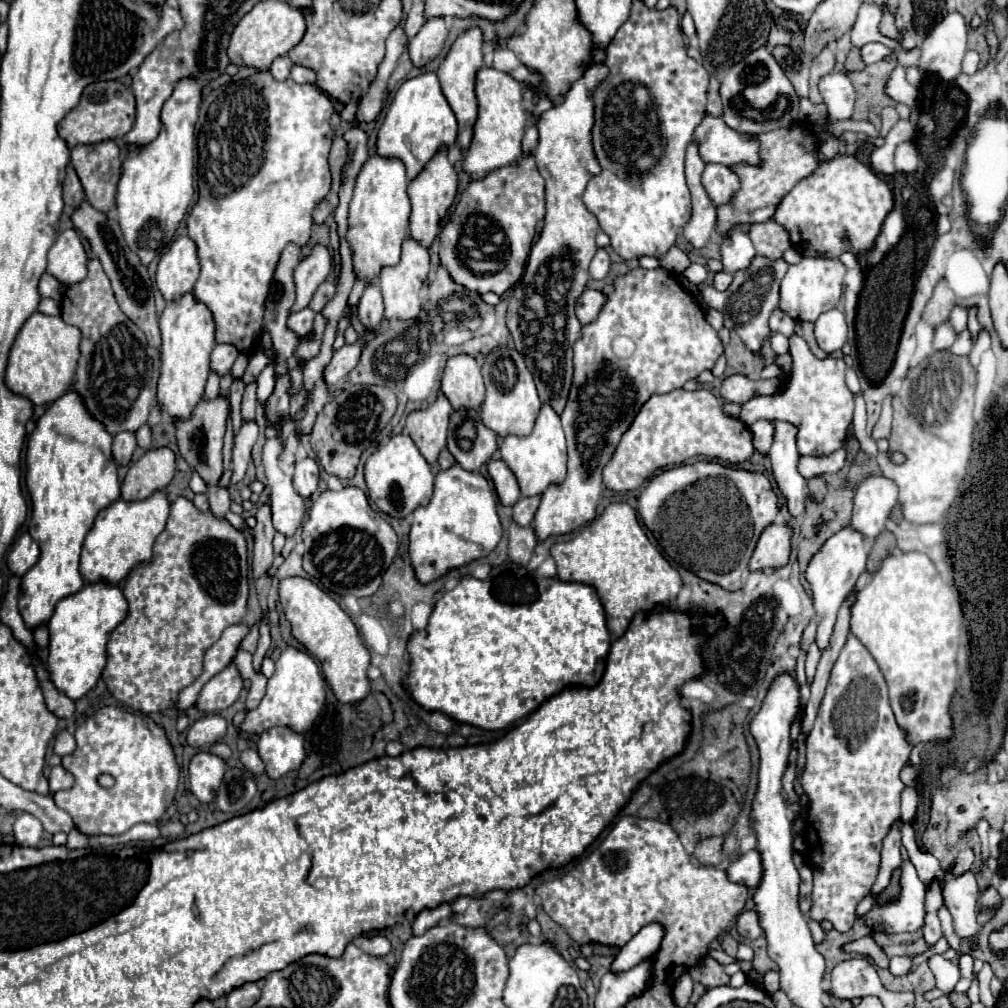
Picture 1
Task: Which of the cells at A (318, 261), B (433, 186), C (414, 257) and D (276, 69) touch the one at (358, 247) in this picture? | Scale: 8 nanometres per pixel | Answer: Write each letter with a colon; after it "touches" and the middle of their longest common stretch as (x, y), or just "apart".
A: apart
B: touches (410, 208)
C: touches (394, 264)
D: apart

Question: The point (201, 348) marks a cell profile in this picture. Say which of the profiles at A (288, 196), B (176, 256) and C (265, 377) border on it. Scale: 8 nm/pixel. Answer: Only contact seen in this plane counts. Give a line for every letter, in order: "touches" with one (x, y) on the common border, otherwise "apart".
A: touches (209, 310)
B: touches (180, 298)
C: apart

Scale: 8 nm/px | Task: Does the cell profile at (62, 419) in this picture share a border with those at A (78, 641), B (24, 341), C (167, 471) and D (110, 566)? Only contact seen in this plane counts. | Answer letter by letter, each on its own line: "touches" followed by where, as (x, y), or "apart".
A: touches (63, 598)
B: touches (60, 396)
C: touches (120, 489)
D: touches (85, 537)

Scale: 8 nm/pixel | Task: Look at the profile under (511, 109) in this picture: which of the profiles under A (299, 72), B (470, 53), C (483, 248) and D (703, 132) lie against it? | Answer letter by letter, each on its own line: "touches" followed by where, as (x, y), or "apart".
A: apart
B: touches (477, 108)
C: touches (498, 168)
D: apart

